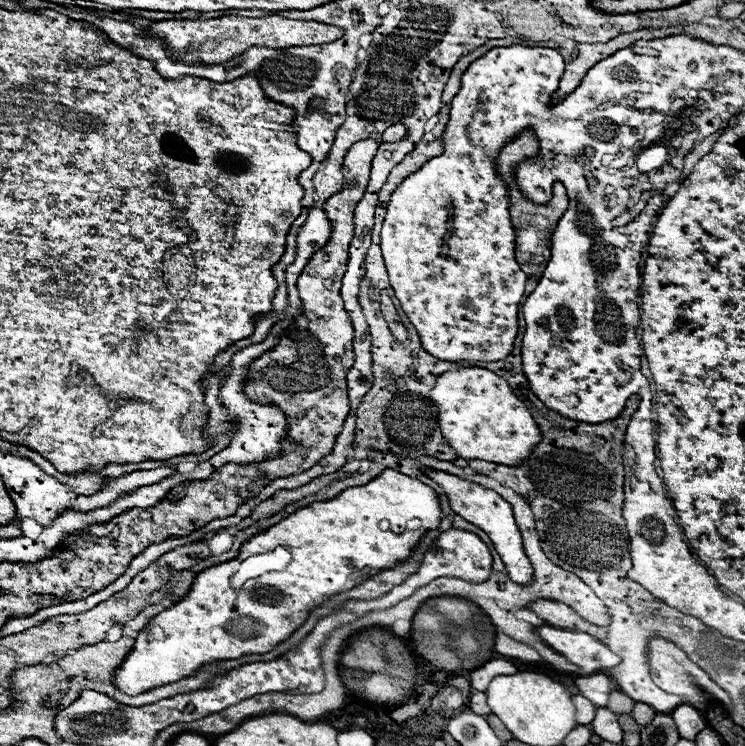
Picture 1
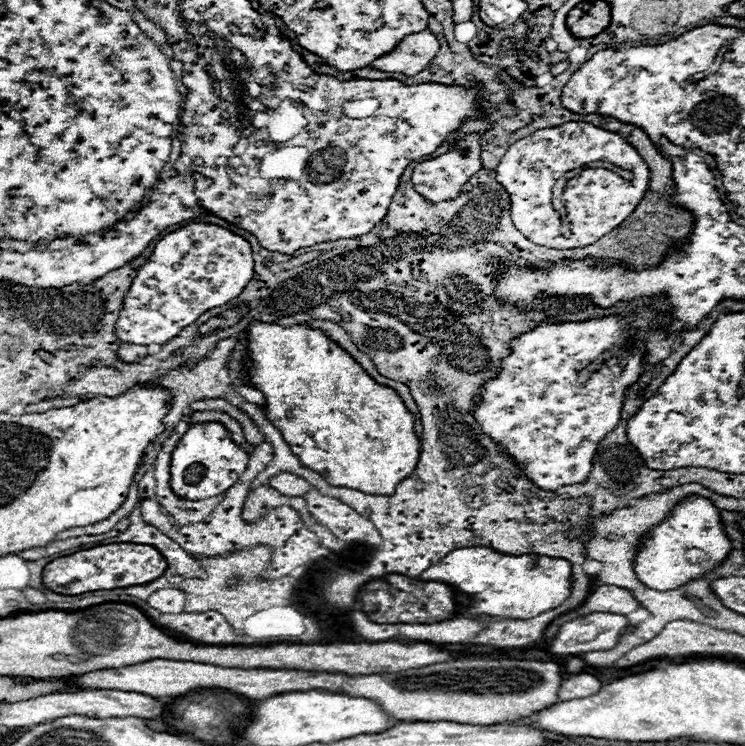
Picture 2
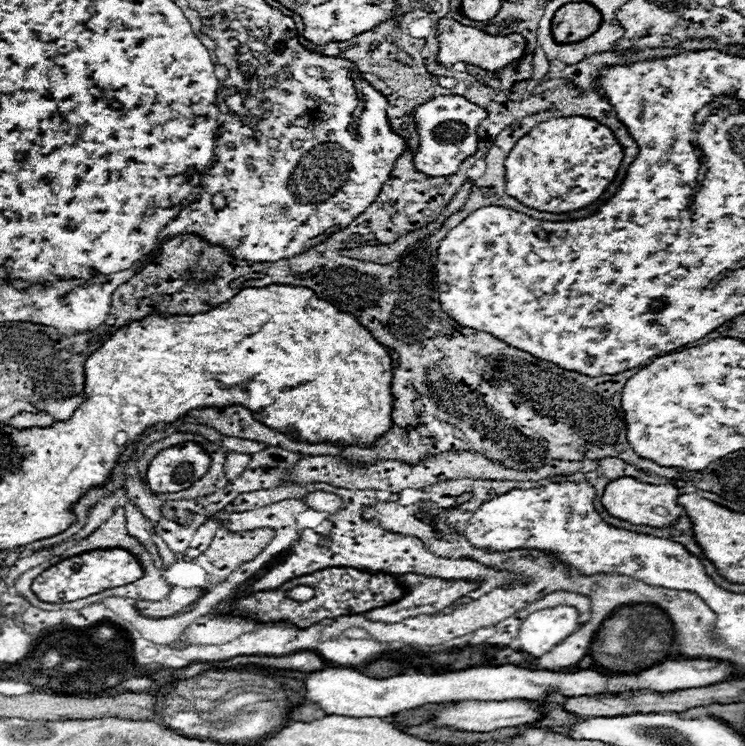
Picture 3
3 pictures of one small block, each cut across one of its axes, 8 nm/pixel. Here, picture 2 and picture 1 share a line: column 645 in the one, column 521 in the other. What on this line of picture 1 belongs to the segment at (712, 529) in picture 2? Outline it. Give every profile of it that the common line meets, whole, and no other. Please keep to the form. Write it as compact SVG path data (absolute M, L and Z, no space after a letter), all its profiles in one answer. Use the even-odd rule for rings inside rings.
M424 470L424 474L430 480L434 480L438 486L444 488L444 492L448 496L448 502L450 502L450 508L458 516L462 516L464 520L476 524L486 534L490 534L490 540L492 540L496 552L500 554L510 578L518 584L530 584L534 570L530 566L530 560L524 554L522 540L520 540L520 530L518 530L518 526L514 522L514 516L512 516L512 506L500 494L496 494L494 490L484 488L484 486L474 484L474 482L468 482L468 480L462 480L454 474L446 474L446 472L440 472L440 470Z

